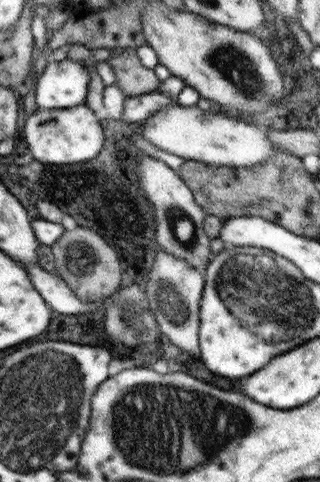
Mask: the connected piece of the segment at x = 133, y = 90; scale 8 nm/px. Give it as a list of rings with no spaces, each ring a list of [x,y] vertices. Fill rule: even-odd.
[[[132,49],[111,50],[109,65],[117,76],[116,85],[125,97],[143,95],[157,91],[159,78],[152,69],[143,67],[138,55]]]

